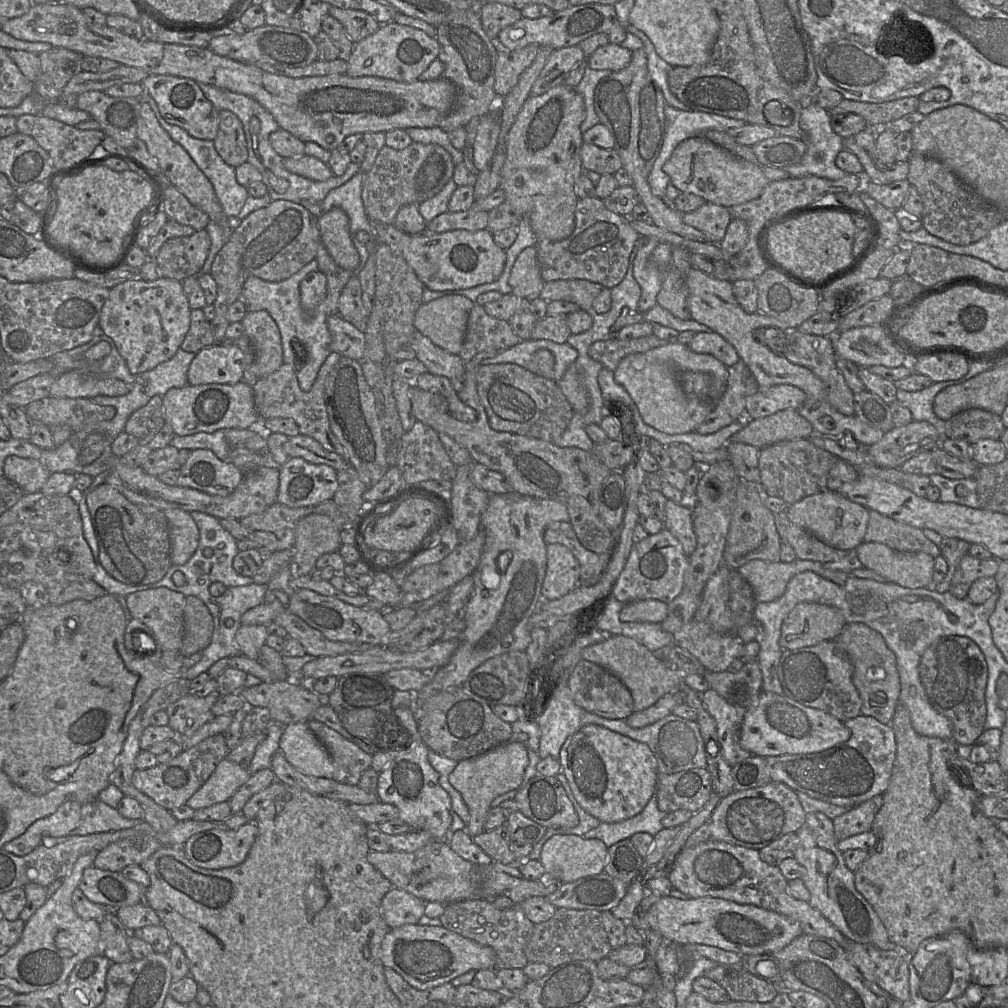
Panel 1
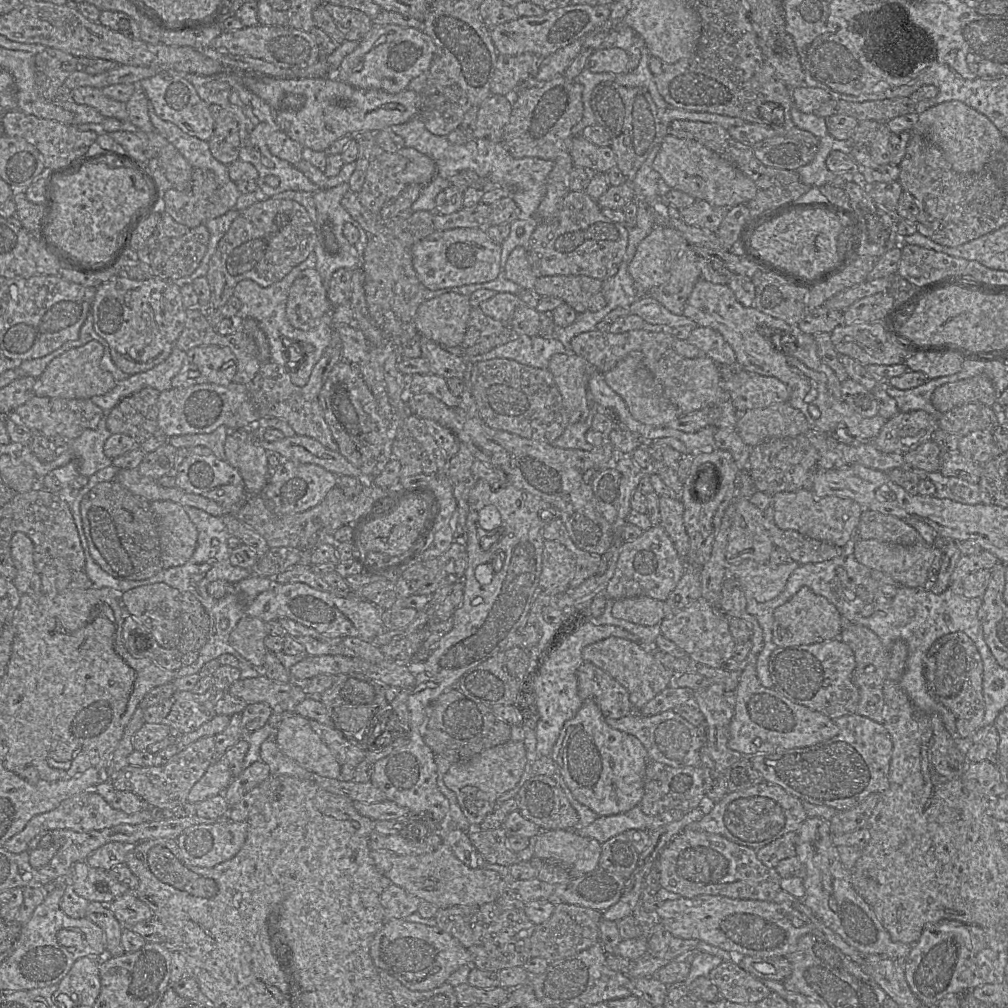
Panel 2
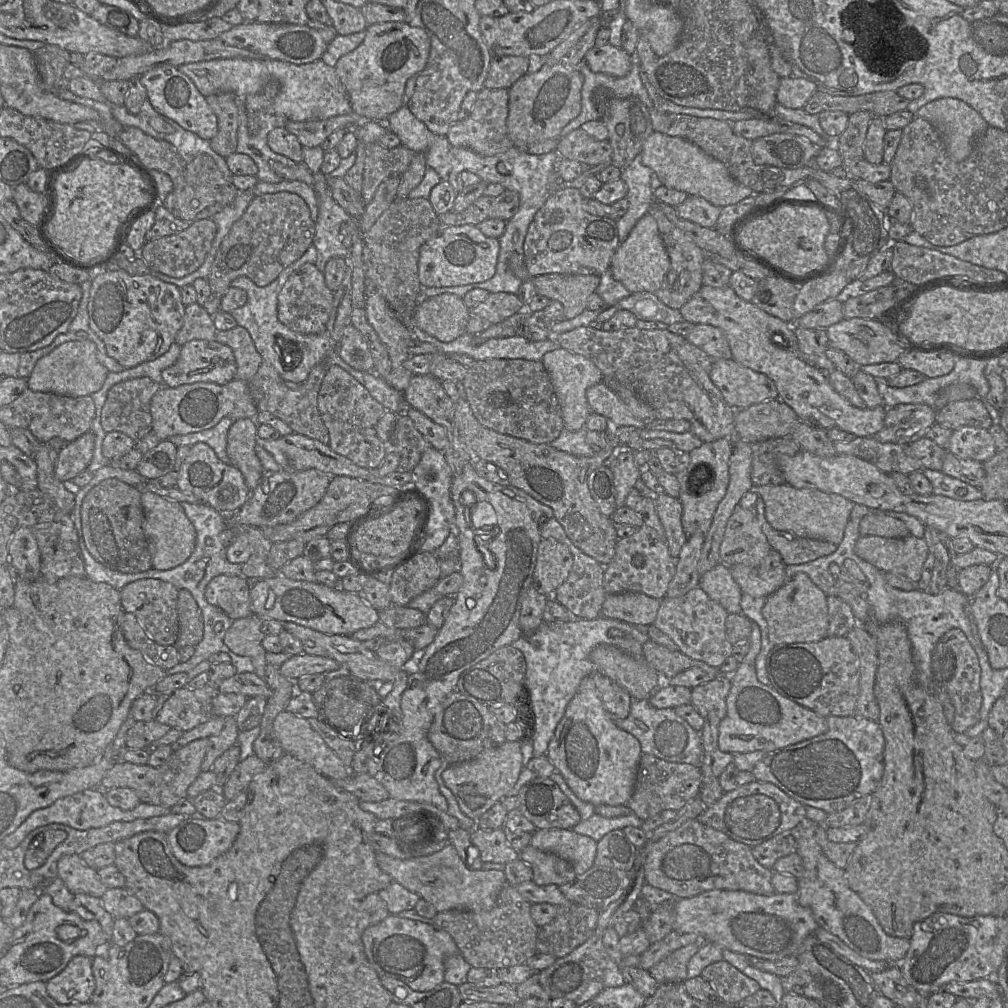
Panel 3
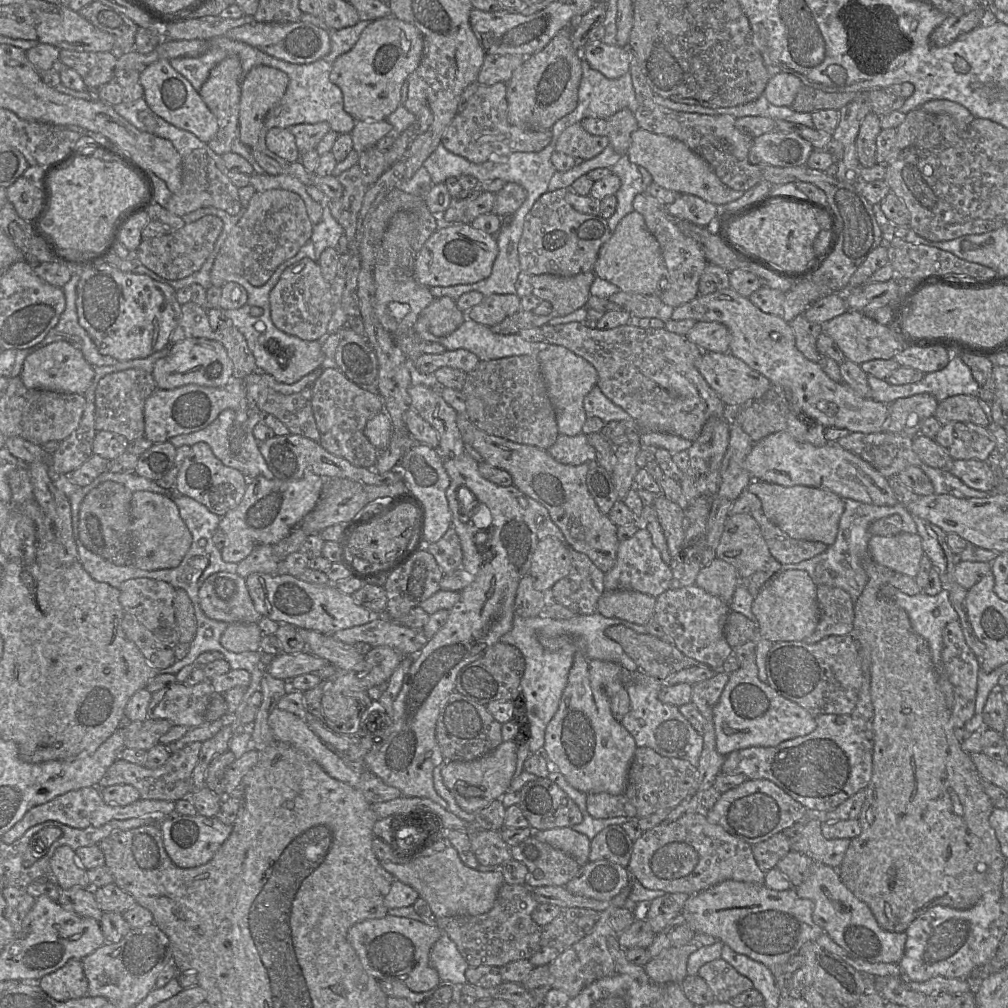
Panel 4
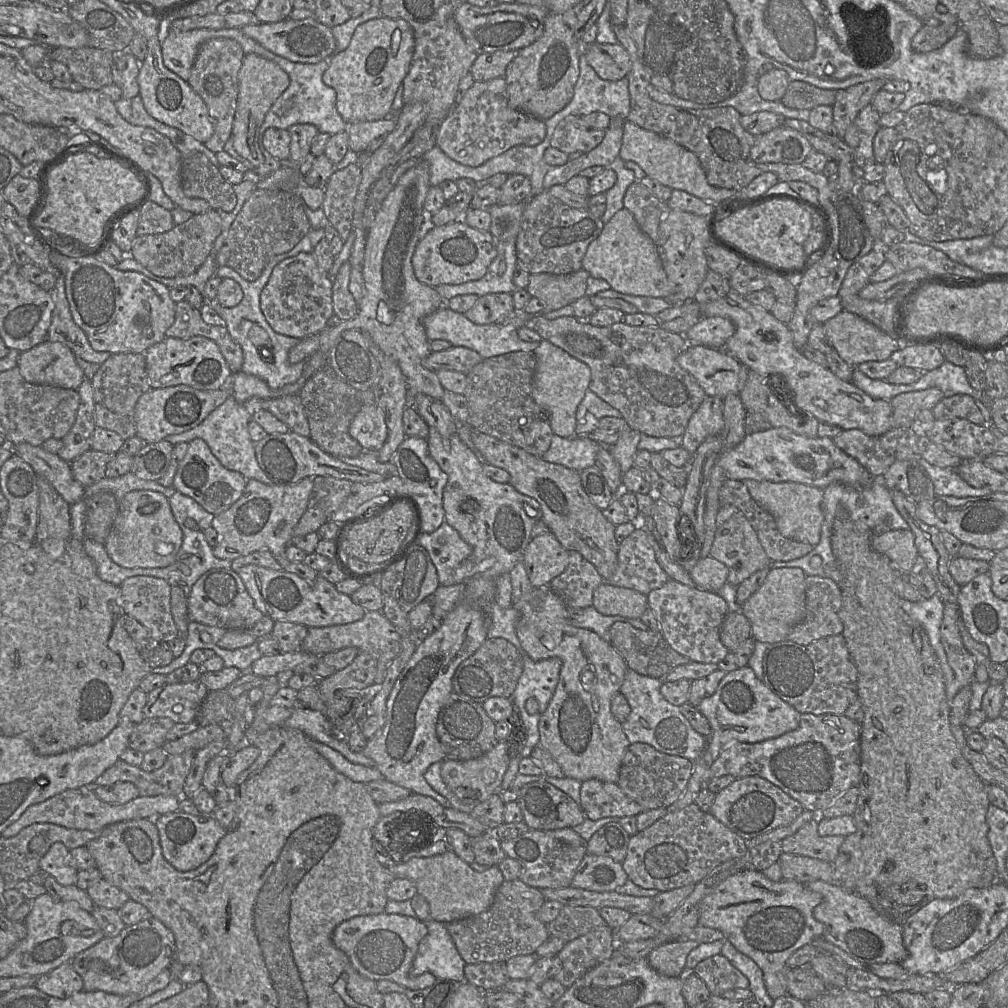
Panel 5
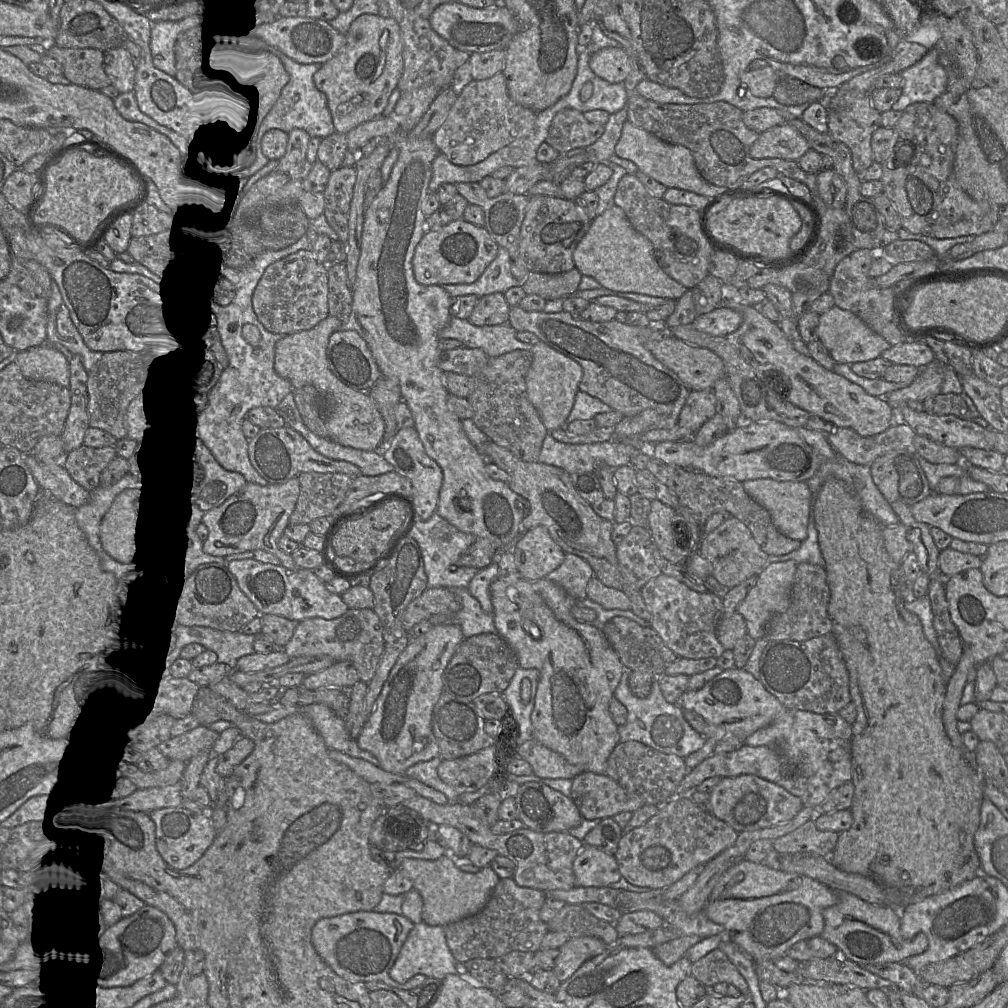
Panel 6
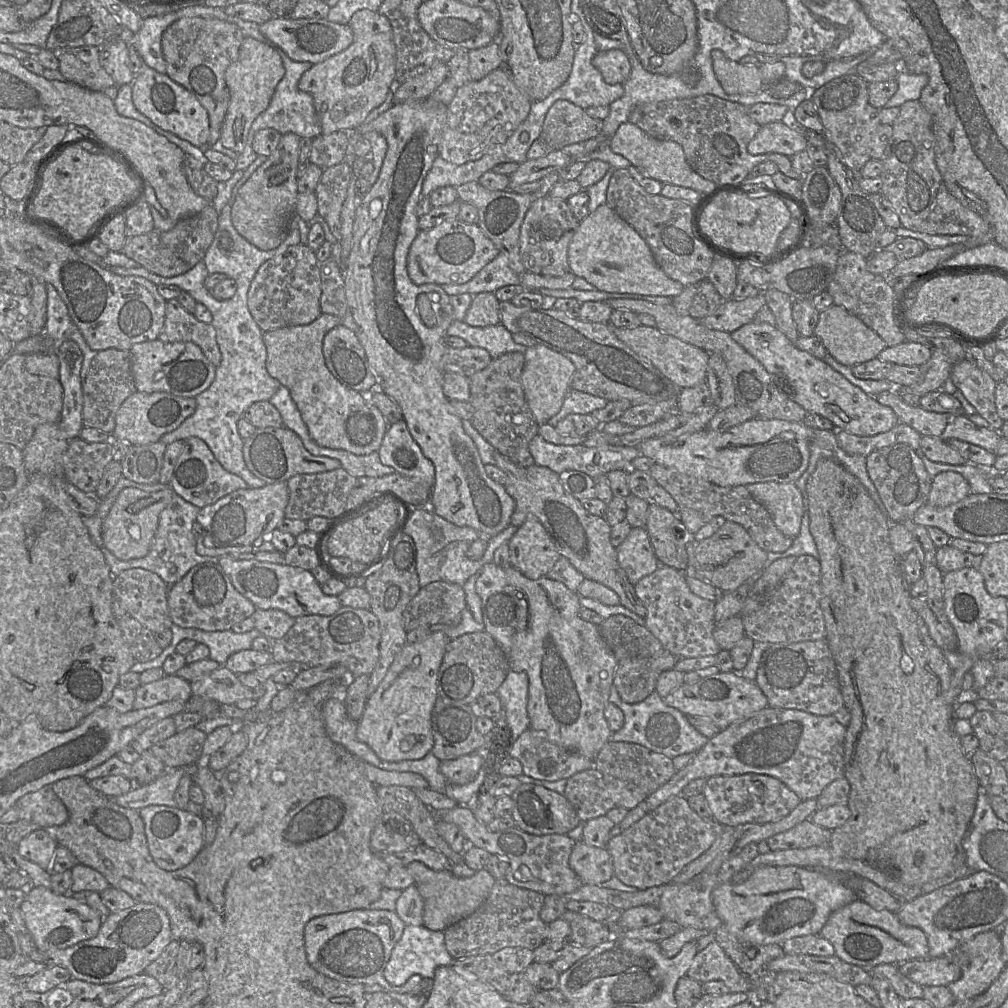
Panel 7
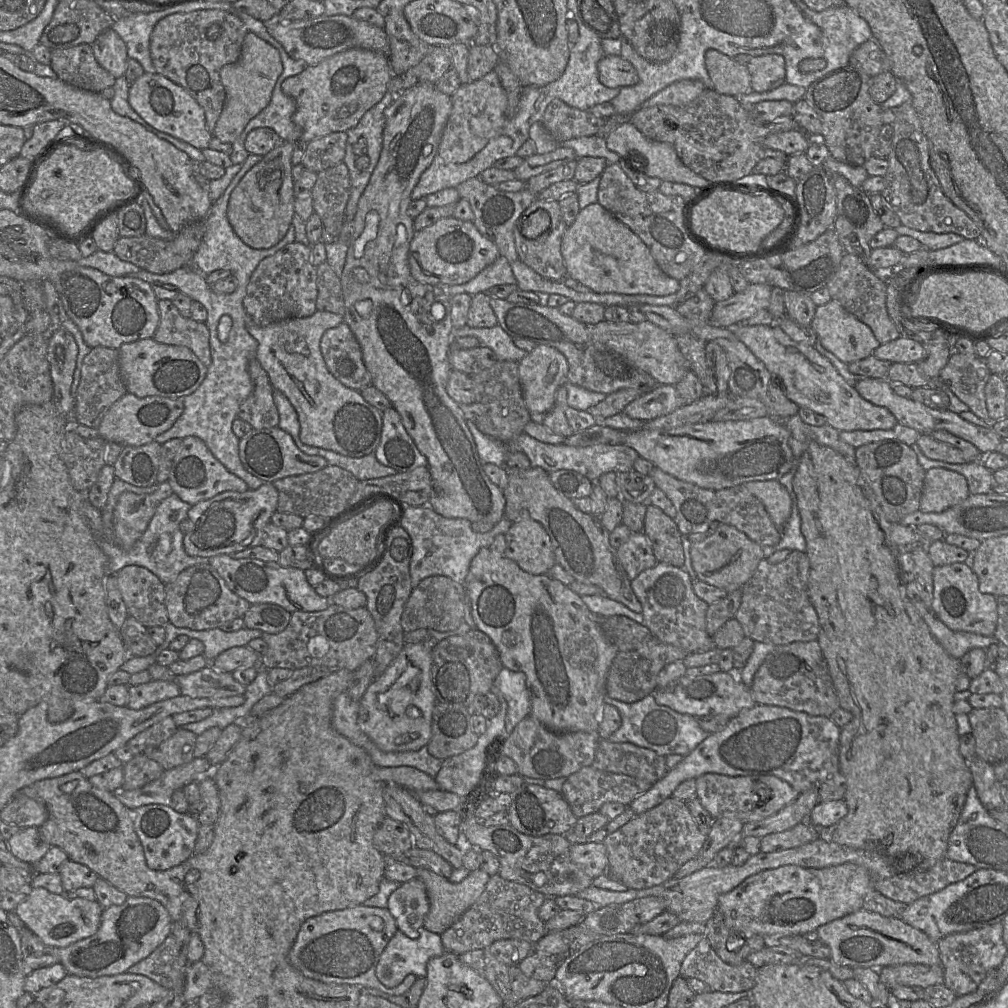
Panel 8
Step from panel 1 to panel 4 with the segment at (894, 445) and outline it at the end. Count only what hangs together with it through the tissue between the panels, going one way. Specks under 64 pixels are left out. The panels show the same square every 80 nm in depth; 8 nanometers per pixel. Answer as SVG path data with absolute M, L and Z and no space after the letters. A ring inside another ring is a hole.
M928 393L899 398L889 404L885 431L915 438L921 434L924 420L934 415L937 405L937 399Z

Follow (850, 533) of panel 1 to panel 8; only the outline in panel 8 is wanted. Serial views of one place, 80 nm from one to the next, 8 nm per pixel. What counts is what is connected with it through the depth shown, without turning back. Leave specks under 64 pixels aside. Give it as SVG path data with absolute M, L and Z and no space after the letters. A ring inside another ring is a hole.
M778 480L746 483L748 490L765 506L775 526L781 530L792 511L792 501L787 489Z

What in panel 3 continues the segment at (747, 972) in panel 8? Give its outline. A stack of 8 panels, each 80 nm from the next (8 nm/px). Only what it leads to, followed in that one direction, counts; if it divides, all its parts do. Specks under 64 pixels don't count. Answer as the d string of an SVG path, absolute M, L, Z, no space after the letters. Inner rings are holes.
M722 960L705 967L701 977L707 980L720 998L720 1003L738 1005L759 991L759 984L730 963Z

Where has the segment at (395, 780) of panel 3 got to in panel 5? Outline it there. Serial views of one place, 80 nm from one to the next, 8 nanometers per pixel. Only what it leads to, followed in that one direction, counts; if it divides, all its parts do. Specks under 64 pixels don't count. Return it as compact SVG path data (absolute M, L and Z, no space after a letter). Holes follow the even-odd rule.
M429 427L426 440L429 454L448 475L448 482L443 491L445 521L472 547L470 559L477 563L476 574L466 581L462 601L446 615L440 627L432 635L418 643L387 699L383 727L367 740L362 753L375 762L375 767L385 780L404 787L413 794L431 797L445 808L451 808L448 800L437 793L424 778L424 773L430 765L446 759L443 746L436 734L438 715L453 692L452 678L456 669L488 638L485 613L486 606L490 606L493 602L496 580L508 574L517 563L522 562L526 547L532 539L532 528L541 519L541 510L535 499L519 493L510 483L498 483L487 477L482 469L483 463L461 441L457 433L445 439L434 427Z

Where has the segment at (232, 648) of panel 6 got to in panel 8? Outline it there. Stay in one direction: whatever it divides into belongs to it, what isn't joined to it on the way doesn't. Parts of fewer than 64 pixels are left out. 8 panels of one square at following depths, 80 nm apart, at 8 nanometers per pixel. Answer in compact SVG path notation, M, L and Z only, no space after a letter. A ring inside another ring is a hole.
M168 622L165 626L165 642L159 649L168 647L177 636L185 635L190 639L198 639L204 644L203 656L212 662L223 651L233 647L247 646L252 639L262 638L264 632L257 629L243 628L234 632L226 632L220 628L194 631L179 628Z

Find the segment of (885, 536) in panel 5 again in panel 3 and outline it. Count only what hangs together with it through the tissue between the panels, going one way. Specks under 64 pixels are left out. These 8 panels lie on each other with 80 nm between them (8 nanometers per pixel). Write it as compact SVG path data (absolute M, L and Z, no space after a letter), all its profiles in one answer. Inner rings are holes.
M908 535L903 538L860 536L854 552L880 571L888 571L918 582L929 549L924 538Z

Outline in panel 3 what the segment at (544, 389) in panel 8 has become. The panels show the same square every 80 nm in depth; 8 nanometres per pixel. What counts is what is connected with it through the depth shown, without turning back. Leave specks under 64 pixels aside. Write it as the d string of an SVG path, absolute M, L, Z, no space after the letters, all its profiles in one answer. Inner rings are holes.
M562 347L547 352L542 358L542 363L550 376L559 400L564 428L569 431L577 431L581 429L585 426L586 421L592 414L587 402L587 389L600 383L603 380L603 374L589 359Z

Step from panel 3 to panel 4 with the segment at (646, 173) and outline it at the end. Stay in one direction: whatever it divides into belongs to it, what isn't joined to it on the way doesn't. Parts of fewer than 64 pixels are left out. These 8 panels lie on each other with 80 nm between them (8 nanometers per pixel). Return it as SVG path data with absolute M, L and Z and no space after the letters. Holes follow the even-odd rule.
M627 155L620 156L617 163L610 169L621 181L620 189L615 194L617 198L616 211L608 219L609 227L614 231L621 219L634 211L633 200L635 196L647 192L647 186L643 182L638 166L631 162Z

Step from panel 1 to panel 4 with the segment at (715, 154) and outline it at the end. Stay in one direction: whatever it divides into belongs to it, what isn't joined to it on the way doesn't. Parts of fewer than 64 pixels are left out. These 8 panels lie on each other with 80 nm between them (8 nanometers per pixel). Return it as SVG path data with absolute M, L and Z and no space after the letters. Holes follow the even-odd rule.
M637 129L631 135L631 144L627 152L629 160L645 168L653 182L680 194L697 196L716 206L723 206L743 196L745 191L737 191L723 184L709 164L694 153L687 145L665 135Z

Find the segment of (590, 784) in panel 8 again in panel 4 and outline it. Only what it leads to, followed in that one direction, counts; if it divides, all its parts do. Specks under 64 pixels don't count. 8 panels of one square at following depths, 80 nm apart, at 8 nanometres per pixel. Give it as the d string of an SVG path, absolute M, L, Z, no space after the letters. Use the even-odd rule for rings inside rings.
M590 793L587 794L586 806L588 814L596 819L613 817L635 818L637 816L636 808L624 794Z

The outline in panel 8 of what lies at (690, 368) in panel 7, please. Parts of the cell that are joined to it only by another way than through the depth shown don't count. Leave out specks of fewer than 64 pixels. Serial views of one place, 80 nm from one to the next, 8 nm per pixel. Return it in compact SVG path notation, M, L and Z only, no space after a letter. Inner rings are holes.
M648 319L639 323L613 323L603 320L594 325L588 325L592 337L613 347L640 369L651 375L658 384L676 385L690 370L689 363L681 353L675 336L661 329Z

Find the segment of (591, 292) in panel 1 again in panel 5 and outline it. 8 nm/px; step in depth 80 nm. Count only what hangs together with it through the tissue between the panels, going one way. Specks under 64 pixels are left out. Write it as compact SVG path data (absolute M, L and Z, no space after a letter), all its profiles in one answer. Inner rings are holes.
M584 269L564 275L550 273L531 274L526 290L532 297L542 299L544 302L546 302L547 305L545 313L547 313L560 309L567 305L571 305L579 298L585 296L587 289L587 280L589 277L589 272Z

